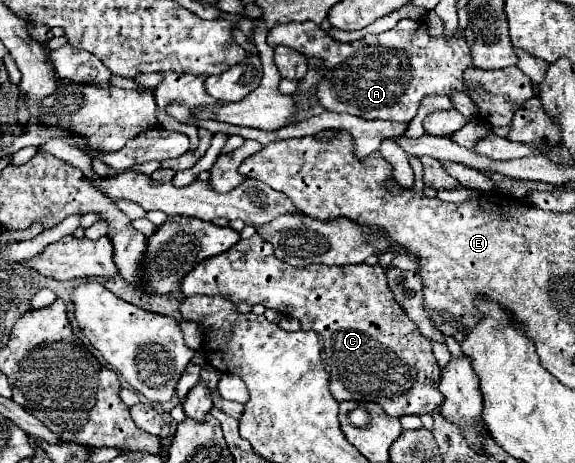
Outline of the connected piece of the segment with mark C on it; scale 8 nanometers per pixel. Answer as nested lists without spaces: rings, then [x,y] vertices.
[[[258,234],[248,240],[238,240],[228,252],[222,252],[214,258],[200,262],[184,280],[182,294],[222,294],[230,300],[262,304],[284,316],[300,320],[302,330],[314,330],[320,336],[322,360],[330,374],[330,394],[338,402],[356,400],[356,402],[376,402],[384,408],[388,416],[406,416],[406,414],[432,414],[444,402],[442,392],[436,388],[441,370],[433,356],[431,341],[428,340],[414,322],[406,316],[402,306],[394,300],[392,290],[388,288],[386,268],[382,266],[324,266],[310,264],[304,268],[294,268],[274,256],[272,244],[264,242]]]

